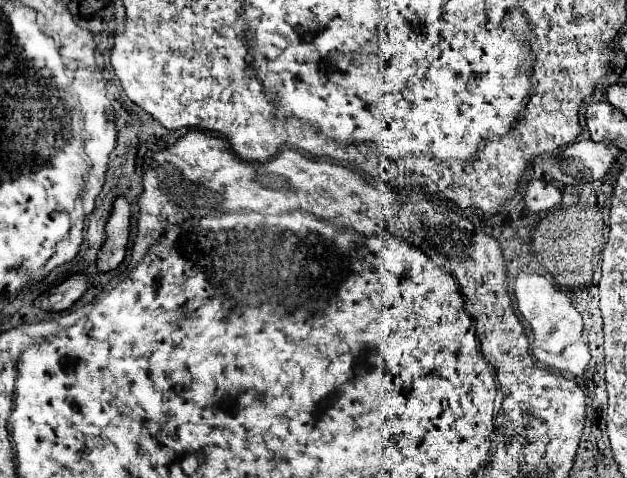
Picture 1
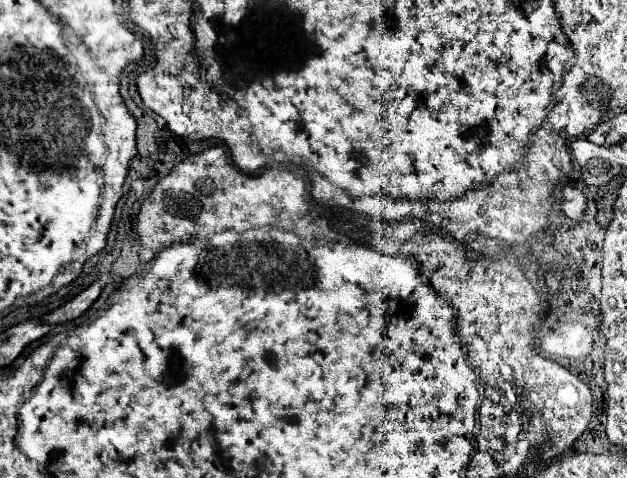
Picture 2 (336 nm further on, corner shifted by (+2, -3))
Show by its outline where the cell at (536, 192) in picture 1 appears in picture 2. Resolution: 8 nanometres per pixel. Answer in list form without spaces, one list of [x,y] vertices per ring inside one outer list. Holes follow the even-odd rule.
[[[563,187],[561,189],[561,207],[563,207],[563,213],[569,217],[569,219],[581,219],[585,215],[585,209],[587,209],[587,197],[581,189],[577,187]]]

